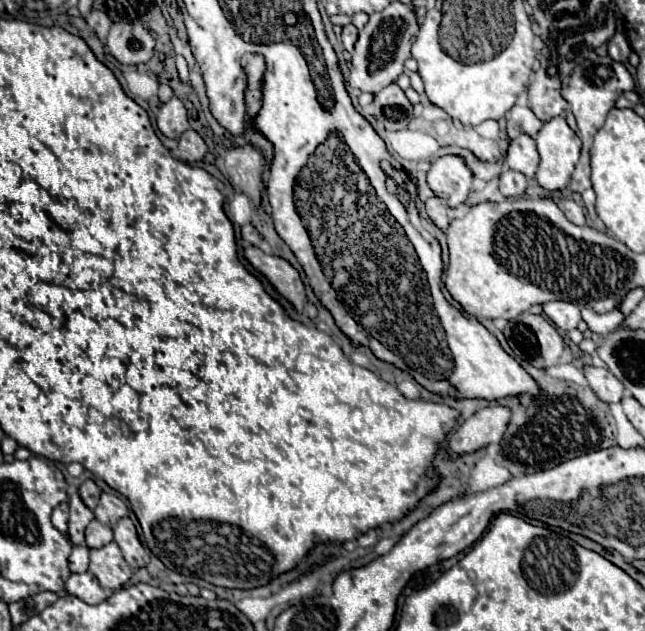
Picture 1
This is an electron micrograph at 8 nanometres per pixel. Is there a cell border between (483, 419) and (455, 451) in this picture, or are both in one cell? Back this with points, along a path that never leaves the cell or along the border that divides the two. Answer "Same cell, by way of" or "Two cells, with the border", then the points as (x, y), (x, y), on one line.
Same cell, by way of (473, 440)

